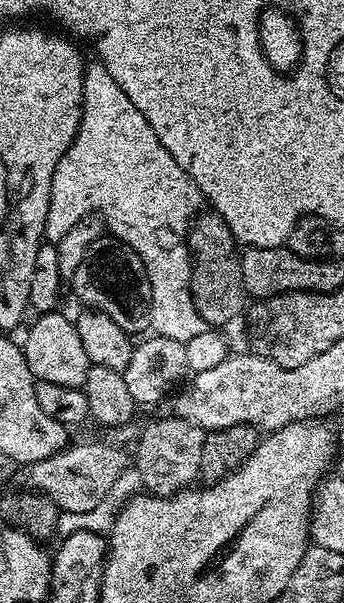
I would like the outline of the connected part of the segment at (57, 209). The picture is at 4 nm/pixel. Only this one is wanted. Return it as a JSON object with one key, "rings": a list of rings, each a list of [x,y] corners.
{"rings":[[[97,59],[92,60],[92,65],[90,62],[83,70],[83,110],[79,130],[53,171],[49,211],[43,228],[44,238],[56,243],[80,220],[98,215],[106,232],[124,241],[145,267],[151,288],[150,328],[167,339],[185,343],[193,339],[193,335],[201,335],[209,328],[205,319],[197,315],[197,307],[193,307],[191,251],[187,247],[189,226],[203,204],[203,194],[179,166],[177,159],[165,151],[161,139],[153,135],[153,127],[149,127],[145,115],[133,107],[129,95],[117,87],[117,79],[109,75],[105,66]]]}

